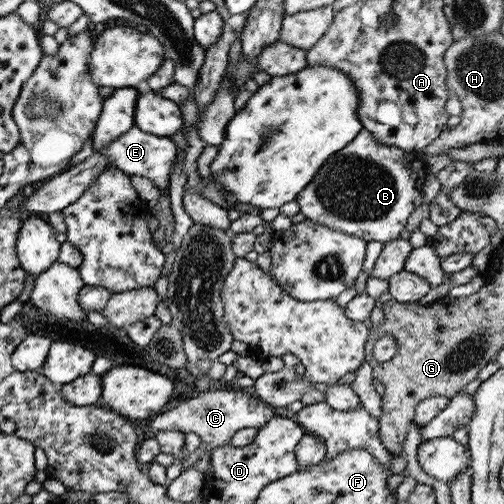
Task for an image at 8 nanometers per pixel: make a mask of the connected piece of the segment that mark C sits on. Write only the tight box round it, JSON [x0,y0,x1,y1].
[149,390,273,472]

